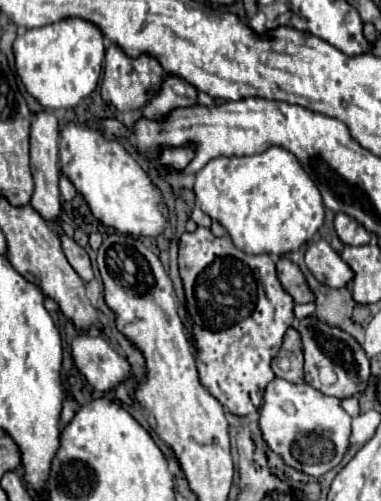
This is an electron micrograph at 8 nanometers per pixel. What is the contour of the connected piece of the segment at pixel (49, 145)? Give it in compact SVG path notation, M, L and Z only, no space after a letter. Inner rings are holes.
M50 111L34 113L30 127L30 169L34 177L34 195L30 205L46 219L52 221L60 215L60 191L58 191L58 119Z

